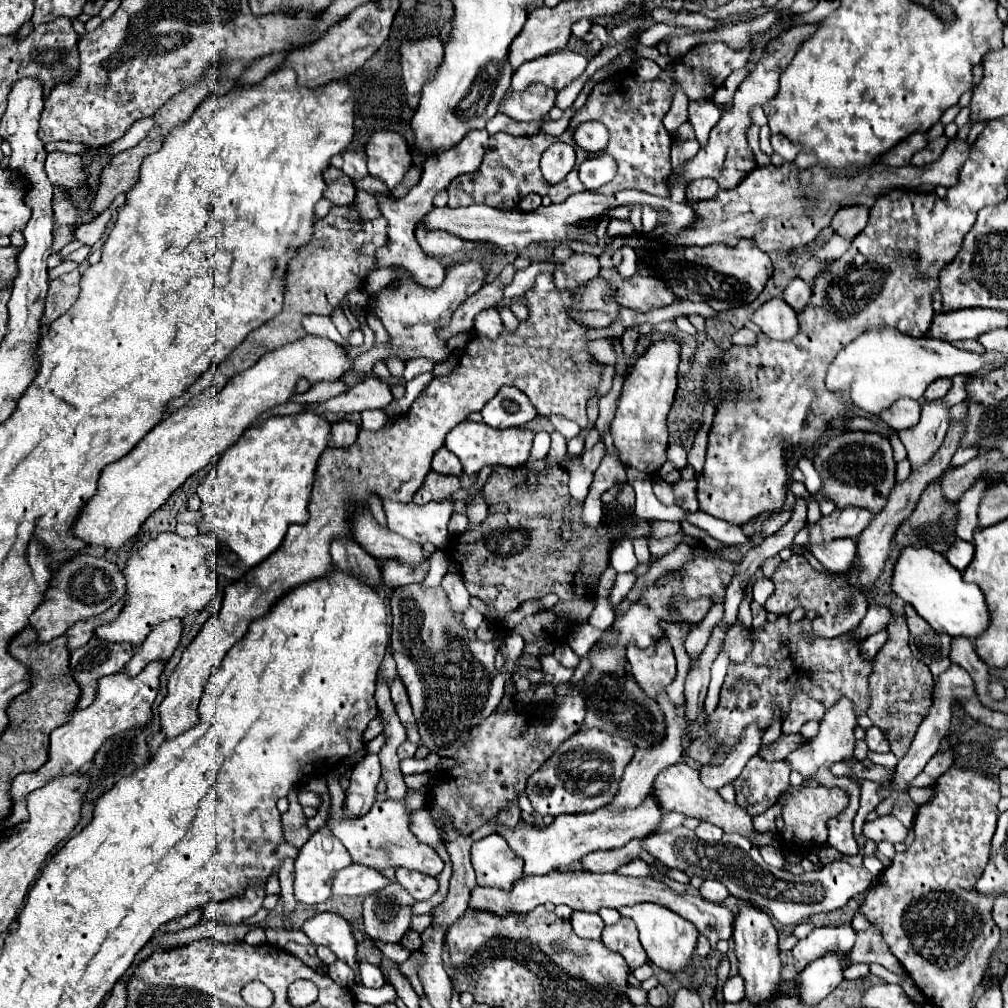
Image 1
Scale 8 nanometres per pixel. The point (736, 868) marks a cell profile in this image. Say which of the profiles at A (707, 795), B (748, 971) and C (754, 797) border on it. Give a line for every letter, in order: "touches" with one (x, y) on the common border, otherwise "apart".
A: touches (744, 837)
B: touches (755, 905)
C: apart

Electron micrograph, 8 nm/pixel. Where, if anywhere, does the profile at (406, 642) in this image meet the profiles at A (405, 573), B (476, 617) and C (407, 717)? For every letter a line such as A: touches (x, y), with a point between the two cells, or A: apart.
A: touches (406, 584)
B: touches (466, 628)
C: touches (411, 707)

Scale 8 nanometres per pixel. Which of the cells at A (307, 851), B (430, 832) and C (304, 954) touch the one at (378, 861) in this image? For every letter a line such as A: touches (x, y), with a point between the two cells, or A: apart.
A: touches (340, 841)
B: touches (414, 834)
C: apart

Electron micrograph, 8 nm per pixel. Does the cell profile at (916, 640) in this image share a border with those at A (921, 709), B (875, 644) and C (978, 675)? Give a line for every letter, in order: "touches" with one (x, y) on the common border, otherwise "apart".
A: touches (908, 644)
B: apart
C: touches (950, 646)

